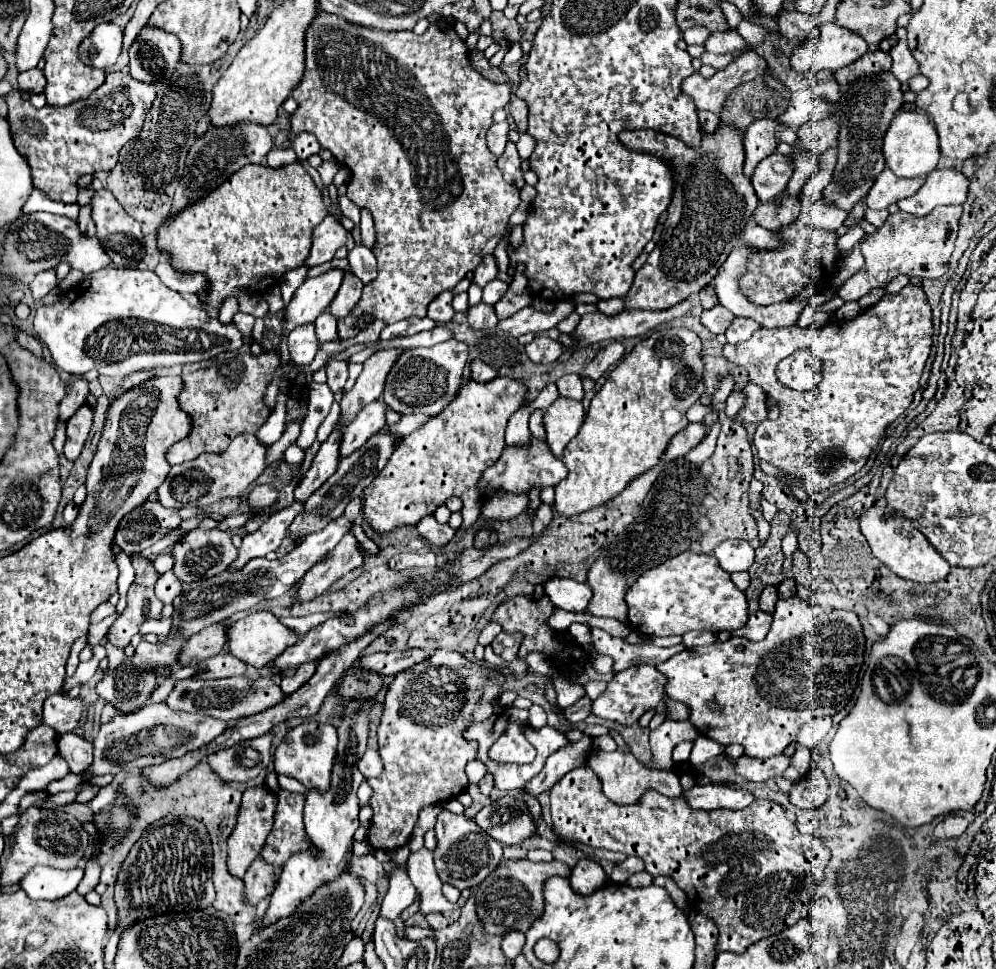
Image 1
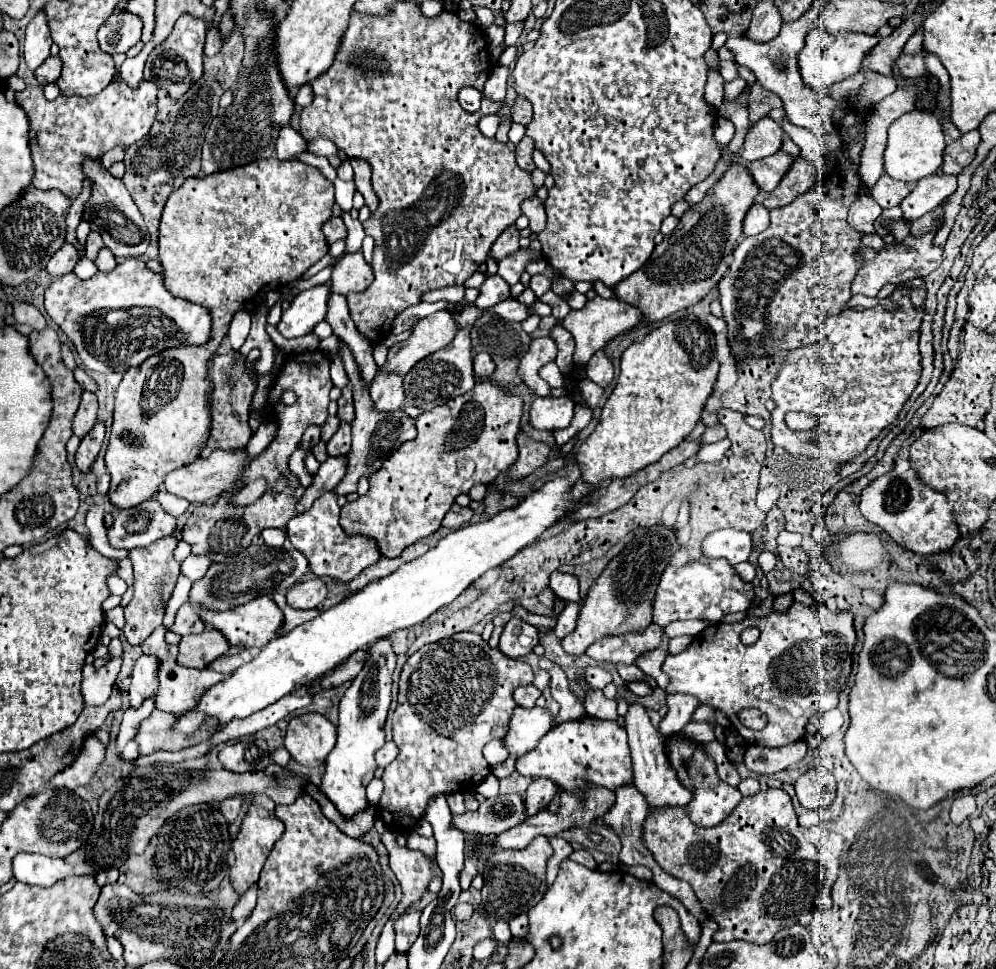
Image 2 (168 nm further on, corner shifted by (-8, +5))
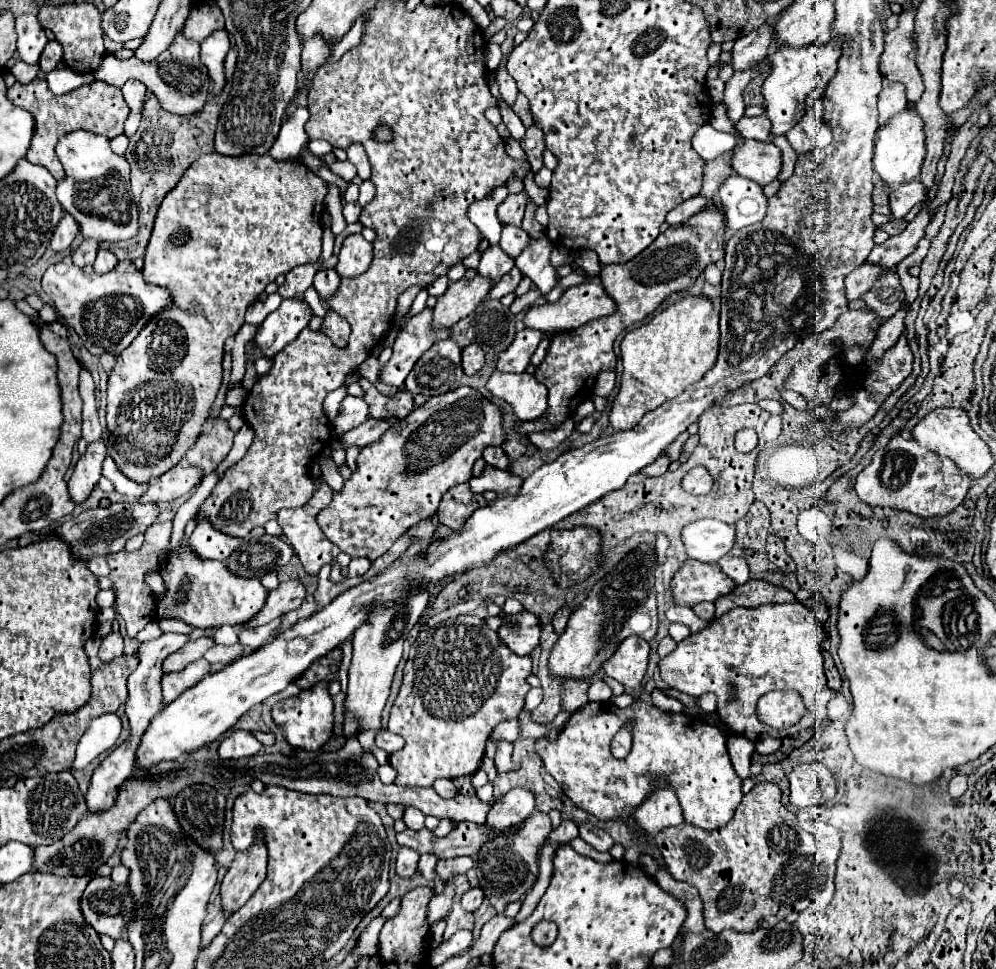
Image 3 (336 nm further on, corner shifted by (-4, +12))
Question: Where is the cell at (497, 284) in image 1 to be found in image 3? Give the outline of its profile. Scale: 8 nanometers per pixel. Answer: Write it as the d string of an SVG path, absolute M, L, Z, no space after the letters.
M503 225L503 233L501 233L501 249L509 255L509 257L517 257L523 247L529 243L529 235L521 229L521 227L515 227L515 225Z

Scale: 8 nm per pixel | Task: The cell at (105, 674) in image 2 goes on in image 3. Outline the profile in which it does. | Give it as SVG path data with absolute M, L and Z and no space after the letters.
M111 631L111 633L105 635L103 641L101 641L99 665L95 665L93 671L99 669L103 661L111 661L111 659L117 659L117 657L121 657L121 655L123 655L123 637L121 637L119 631Z

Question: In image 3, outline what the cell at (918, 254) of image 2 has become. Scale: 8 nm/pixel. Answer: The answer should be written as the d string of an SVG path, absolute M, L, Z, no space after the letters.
M861 265L853 273L849 273L845 279L847 301L861 299L873 287L879 273L881 273L881 269L877 269L875 265Z

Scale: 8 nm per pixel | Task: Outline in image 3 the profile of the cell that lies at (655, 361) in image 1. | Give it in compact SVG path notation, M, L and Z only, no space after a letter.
M687 295L639 329L629 331L621 341L623 377L619 395L613 403L609 425L615 431L631 429L647 411L657 409L667 399L683 393L691 383L697 383L713 369L719 347L719 311L705 295Z

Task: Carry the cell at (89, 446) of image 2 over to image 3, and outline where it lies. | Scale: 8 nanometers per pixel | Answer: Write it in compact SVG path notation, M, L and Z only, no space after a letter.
M103 441L91 443L87 447L87 453L75 465L75 471L73 471L71 479L69 479L69 495L71 495L73 503L83 503L91 495L93 487L101 479L103 459L105 459Z

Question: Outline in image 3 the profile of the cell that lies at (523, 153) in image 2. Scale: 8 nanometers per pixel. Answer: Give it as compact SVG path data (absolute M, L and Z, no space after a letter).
M531 125L521 141L527 157L529 157L529 165L531 169L537 173L541 167L543 167L543 151L545 151L545 145L543 145L543 131L535 125Z

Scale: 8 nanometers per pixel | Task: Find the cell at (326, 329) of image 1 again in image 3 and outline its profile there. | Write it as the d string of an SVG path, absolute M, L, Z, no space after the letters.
M325 269L315 275L313 285L319 291L319 297L325 301L327 297L331 297L335 293L335 289L339 287L339 281L341 281L341 277L339 277L339 273L335 273L335 269Z

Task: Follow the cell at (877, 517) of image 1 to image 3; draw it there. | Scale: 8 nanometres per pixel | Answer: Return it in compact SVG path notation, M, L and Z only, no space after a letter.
M897 433L891 441L873 455L873 461L857 475L855 491L867 505L893 507L915 515L945 515L953 511L967 495L971 479L949 459L923 449L913 437Z

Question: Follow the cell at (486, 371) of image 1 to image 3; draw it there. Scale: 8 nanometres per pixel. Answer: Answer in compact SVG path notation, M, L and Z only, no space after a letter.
M467 345L461 351L461 359L463 359L461 365L463 365L465 375L473 375L473 373L477 373L483 367L485 355L483 355L483 349L479 345Z

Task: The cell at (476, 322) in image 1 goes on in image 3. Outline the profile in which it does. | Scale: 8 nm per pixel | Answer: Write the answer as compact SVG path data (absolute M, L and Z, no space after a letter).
M489 245L483 251L481 263L479 263L479 273L485 277L491 277L495 283L515 267L513 257L507 257L507 253L503 253L503 249L499 249L499 245Z

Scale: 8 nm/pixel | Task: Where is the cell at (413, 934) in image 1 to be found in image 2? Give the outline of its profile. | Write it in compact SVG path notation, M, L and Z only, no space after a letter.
M407 912L395 922L395 950L407 952L407 948L417 940L419 936L419 916L421 912Z

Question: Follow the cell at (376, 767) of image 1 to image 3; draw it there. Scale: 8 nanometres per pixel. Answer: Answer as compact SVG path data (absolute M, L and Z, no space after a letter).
M381 731L379 735L377 735L377 747L381 747L381 749L385 749L387 753L395 753L395 751L399 751L399 749L403 749L403 745L405 745L405 741L403 741L403 737L399 737L399 735L395 735L395 733L391 733L391 731Z

